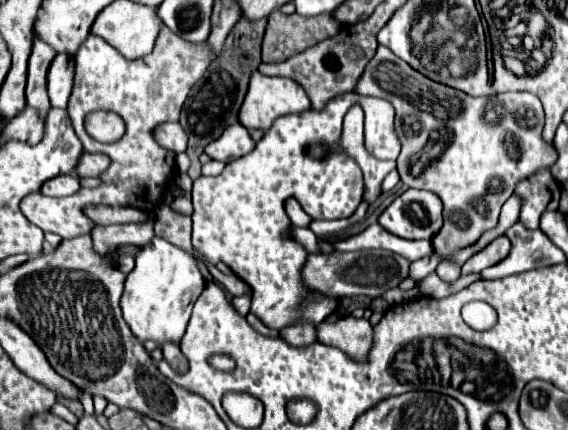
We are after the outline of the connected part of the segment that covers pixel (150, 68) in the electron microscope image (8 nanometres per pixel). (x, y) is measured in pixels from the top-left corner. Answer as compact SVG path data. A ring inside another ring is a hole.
M161 26L153 52L133 62L127 62L105 40L91 34L75 54L75 78L69 98L69 116L83 148L87 152L107 154L111 158L111 166L99 176L101 184L97 188L81 188L77 194L67 198L49 198L39 192L27 194L21 200L21 212L25 214L25 218L31 224L39 226L43 232L53 232L61 238L75 238L89 234L95 228L95 222L85 216L87 206L103 204L129 206L141 212L157 210L169 180L177 174L177 154L159 148L151 138L151 132L161 122L179 120L179 112L189 96L189 90L205 74L207 66L213 60L215 52L211 50L209 42L187 42L181 36L173 34L167 26ZM93 110L109 110L119 114L127 124L125 136L113 144L101 144L93 140L83 128L85 116Z

